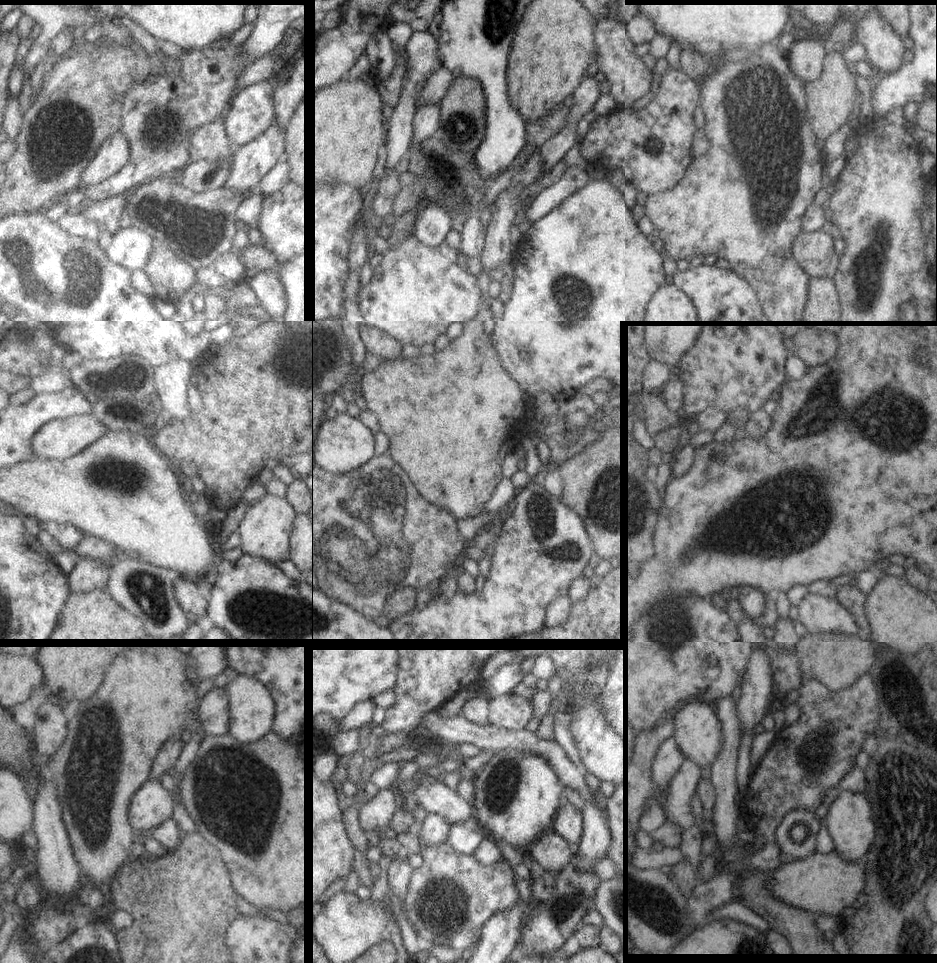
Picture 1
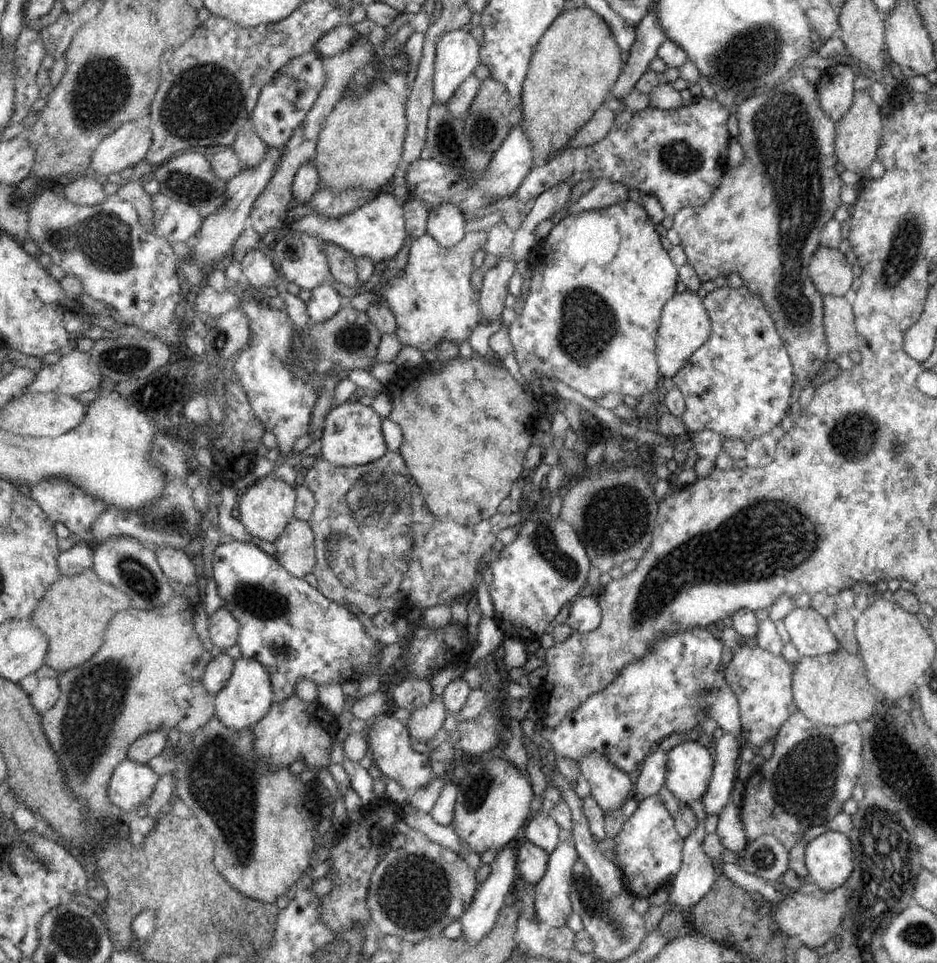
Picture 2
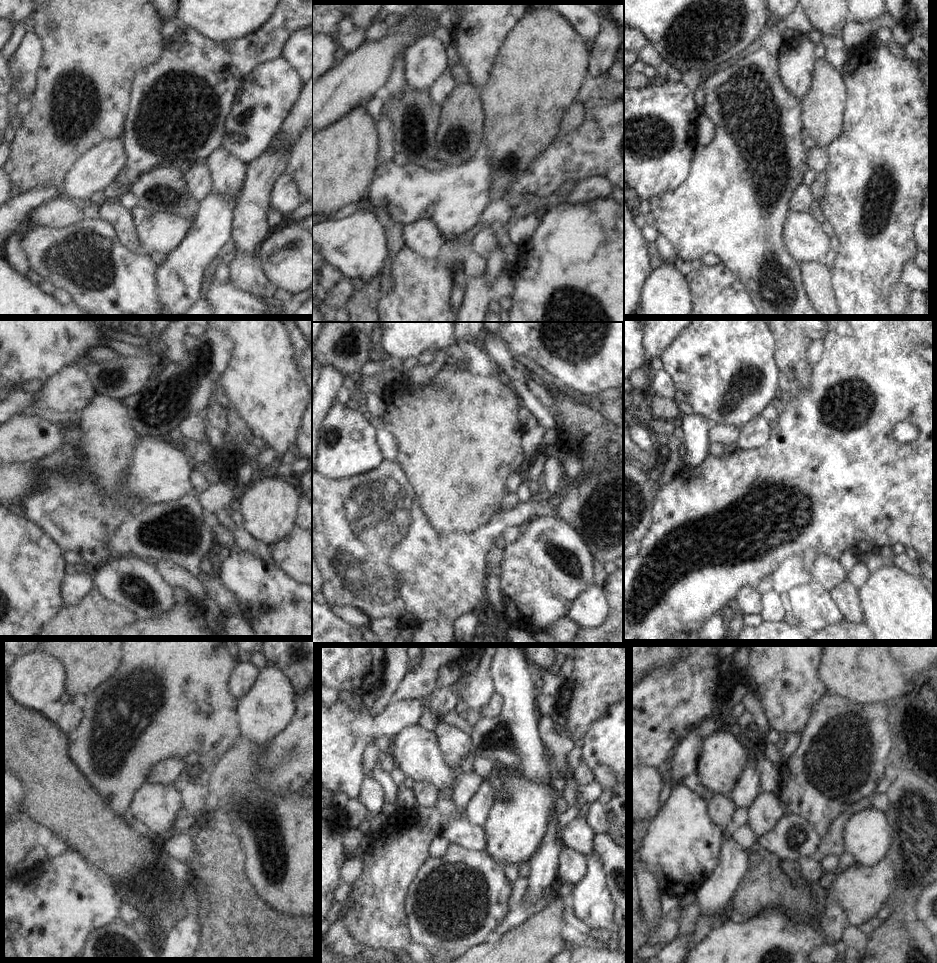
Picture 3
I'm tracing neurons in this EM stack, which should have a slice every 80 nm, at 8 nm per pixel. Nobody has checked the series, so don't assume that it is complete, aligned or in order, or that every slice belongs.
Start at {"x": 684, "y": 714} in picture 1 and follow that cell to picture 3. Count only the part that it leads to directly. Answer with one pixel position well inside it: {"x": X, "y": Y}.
{"x": 723, "y": 757}

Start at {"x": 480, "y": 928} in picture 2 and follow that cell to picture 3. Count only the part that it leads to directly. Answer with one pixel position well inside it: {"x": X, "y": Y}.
{"x": 545, "y": 865}

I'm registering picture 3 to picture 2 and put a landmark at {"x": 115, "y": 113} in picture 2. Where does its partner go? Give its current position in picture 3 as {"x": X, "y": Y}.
{"x": 89, "y": 132}

